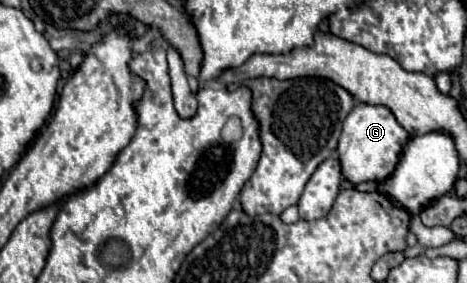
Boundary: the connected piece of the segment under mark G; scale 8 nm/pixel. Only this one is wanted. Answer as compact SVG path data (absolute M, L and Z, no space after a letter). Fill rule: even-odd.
M358 103L350 115L344 121L344 129L338 141L338 159L342 165L344 177L352 183L364 183L364 181L376 181L382 183L386 181L392 171L396 169L400 161L402 147L408 143L410 135L402 125L398 125L396 117L392 115L390 109L382 105L364 105Z

